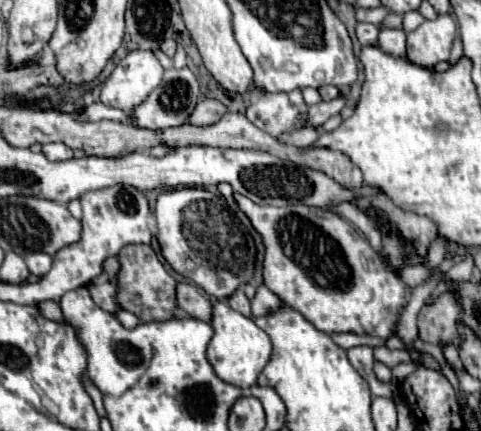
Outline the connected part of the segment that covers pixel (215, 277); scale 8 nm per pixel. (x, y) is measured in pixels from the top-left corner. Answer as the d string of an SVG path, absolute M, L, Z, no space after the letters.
M188 187L174 189L170 193L166 191L158 197L154 213L156 213L156 221L158 221L158 243L160 243L166 263L176 273L180 273L182 277L186 277L188 281L192 281L194 285L204 289L208 295L212 295L216 299L228 299L236 293L238 287L242 287L254 279L256 253L258 253L256 243L254 243L252 235L246 231L246 227L240 223L240 219L236 219L232 215L232 211L228 209L222 195L214 195L206 189L188 189Z

